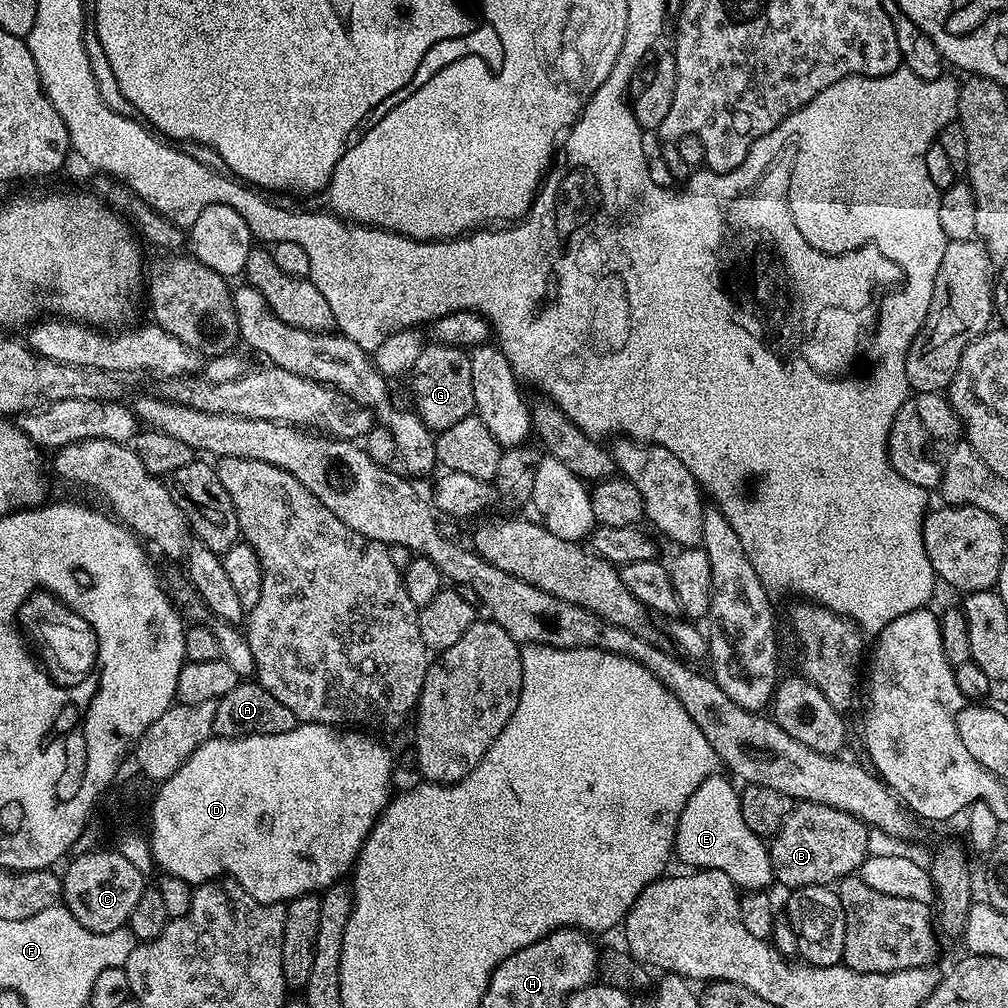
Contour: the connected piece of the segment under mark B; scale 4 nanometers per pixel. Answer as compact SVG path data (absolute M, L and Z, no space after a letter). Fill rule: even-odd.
M797 803L770 844L775 883L785 884L788 890L805 888L811 884L832 886L846 876L859 873L860 865L869 857L867 846L869 833L868 825L846 810L838 810L825 804Z

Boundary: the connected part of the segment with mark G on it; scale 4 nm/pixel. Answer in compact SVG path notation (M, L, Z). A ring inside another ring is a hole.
M446 344L425 345L418 356L412 376L415 380L414 410L423 424L433 432L449 429L455 422L460 422L475 411L470 364L469 355L463 349Z

